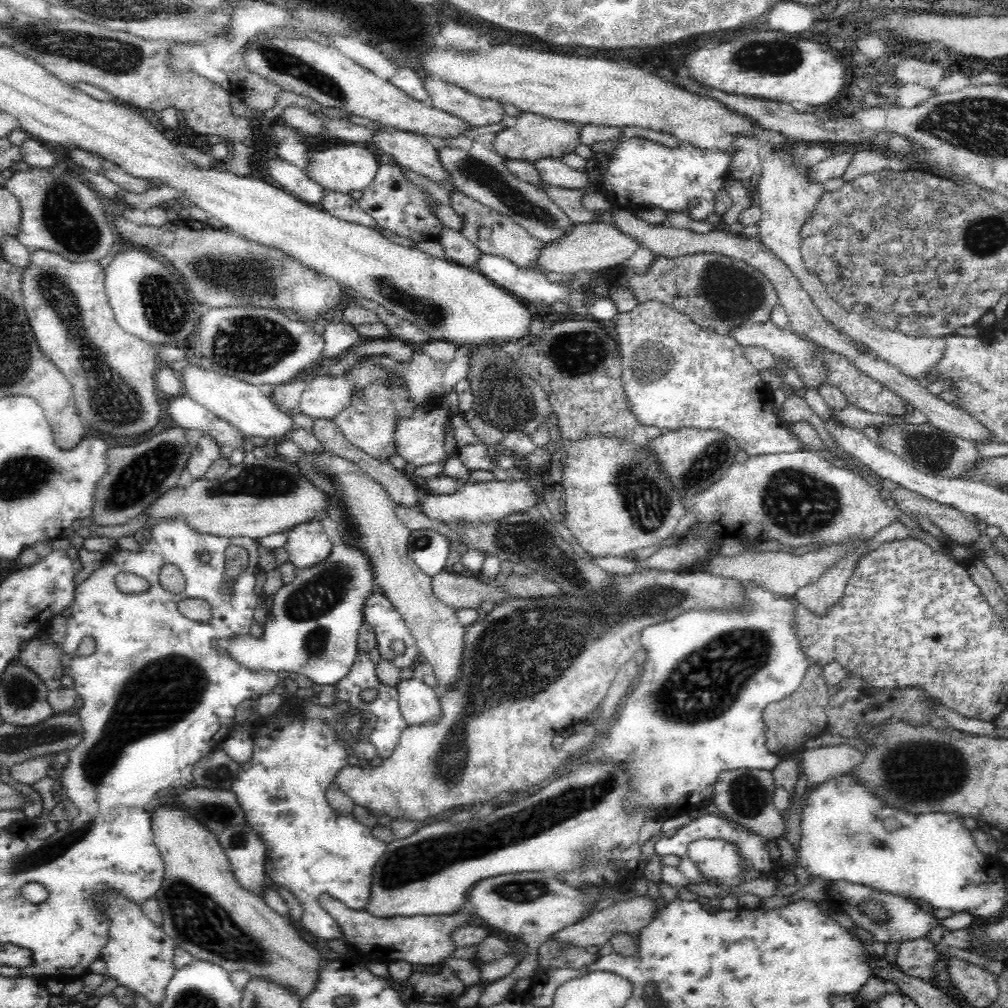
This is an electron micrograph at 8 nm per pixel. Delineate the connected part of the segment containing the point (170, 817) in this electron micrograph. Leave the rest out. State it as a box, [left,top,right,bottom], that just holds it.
[150,801,320,1002]

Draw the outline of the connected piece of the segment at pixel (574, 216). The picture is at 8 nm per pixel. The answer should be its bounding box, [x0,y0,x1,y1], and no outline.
[539,186,600,226]

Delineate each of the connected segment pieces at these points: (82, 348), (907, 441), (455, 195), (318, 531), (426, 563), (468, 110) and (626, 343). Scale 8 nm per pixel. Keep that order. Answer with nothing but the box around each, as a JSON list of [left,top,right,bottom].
[[22,250,164,438],[876,425,983,478],[449,191,544,268],[285,520,333,570],[407,530,450,576],[423,76,508,127],[606,299,803,458]]

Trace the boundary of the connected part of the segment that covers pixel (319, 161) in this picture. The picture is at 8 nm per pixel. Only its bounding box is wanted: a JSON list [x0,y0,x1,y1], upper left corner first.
[305,143,379,194]

